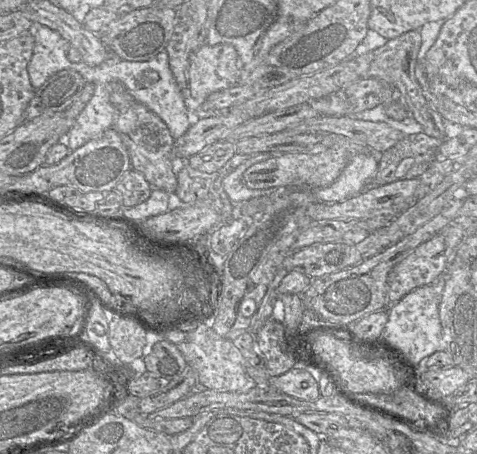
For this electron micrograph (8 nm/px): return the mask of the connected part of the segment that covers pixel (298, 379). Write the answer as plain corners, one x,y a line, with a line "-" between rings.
292,368
273,378
273,385
284,394
301,400
314,401
320,397
317,380
309,371
302,368

